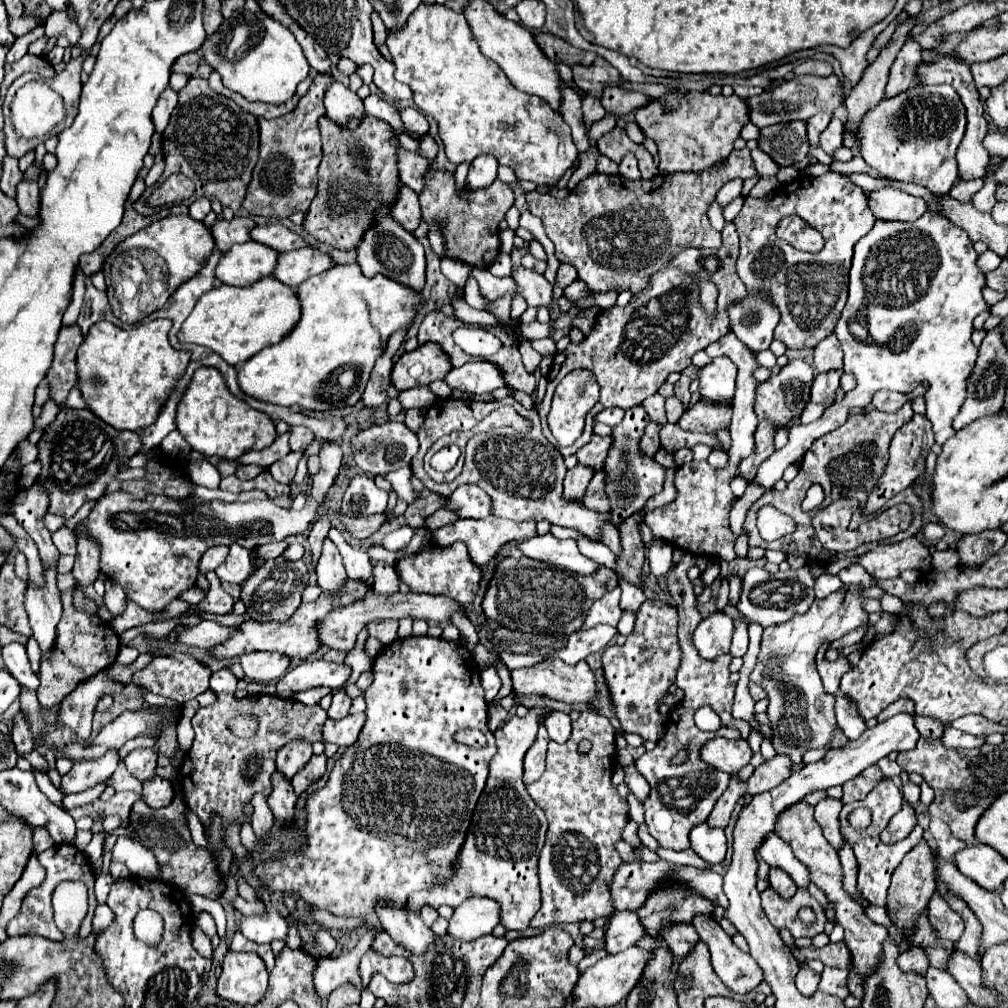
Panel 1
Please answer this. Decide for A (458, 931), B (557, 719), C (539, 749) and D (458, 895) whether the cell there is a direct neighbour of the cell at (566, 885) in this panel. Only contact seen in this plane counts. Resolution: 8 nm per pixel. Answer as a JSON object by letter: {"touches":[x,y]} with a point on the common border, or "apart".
{"A":"apart","B":{"touches":[567,738]},"C":{"touches":[544,767]},"D":{"touches":[541,851]}}

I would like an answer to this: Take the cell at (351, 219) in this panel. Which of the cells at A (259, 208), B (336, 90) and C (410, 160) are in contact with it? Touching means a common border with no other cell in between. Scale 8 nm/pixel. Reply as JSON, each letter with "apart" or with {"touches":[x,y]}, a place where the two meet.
{"A":{"touches":[321,137]},"B":{"touches":[335,122]},"C":{"touches":[398,166]}}

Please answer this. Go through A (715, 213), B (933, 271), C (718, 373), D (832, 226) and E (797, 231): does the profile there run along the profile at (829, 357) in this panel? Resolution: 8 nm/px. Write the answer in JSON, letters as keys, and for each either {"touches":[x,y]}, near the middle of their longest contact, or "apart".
{"A":"apart","B":{"touches":[841,348]},"C":"apart","D":{"touches":[822,339]},"E":"apart"}

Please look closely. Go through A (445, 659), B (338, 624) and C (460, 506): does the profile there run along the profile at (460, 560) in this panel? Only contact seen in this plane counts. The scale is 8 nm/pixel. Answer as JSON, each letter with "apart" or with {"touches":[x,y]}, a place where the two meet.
{"A":"apart","B":{"touches":[438,594]},"C":"apart"}

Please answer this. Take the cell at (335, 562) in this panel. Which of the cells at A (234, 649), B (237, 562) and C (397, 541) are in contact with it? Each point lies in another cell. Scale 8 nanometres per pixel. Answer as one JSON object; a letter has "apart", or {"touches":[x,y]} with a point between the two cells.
{"A":{"touches":[339,592]},"B":"apart","C":"apart"}

